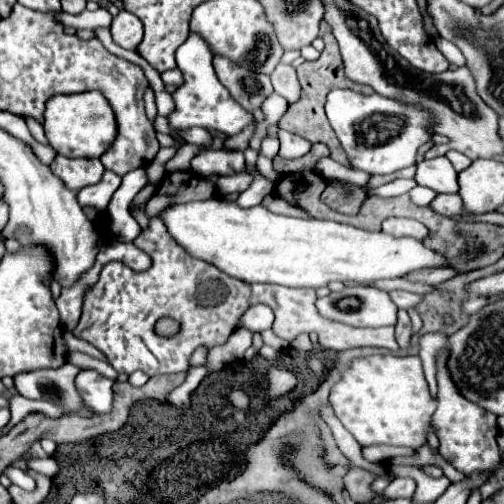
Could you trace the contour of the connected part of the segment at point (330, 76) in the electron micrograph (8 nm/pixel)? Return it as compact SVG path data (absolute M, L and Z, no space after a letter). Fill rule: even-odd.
M325 33L323 41L325 41L325 49L321 51L321 57L315 59L315 61L301 63L297 67L297 77L299 77L303 93L301 93L301 99L287 109L287 113L283 115L279 125L281 127L285 125L287 131L291 131L291 133L295 133L295 135L299 135L299 137L303 137L303 139L307 139L311 143L325 143L331 149L331 157L335 161L339 161L345 167L351 167L349 159L347 159L347 153L341 149L341 143L337 141L337 135L333 133L333 129L331 129L331 125L329 125L329 121L325 117L325 109L323 109L327 93L331 89L335 89L335 87L349 87L349 81L347 81L347 77L343 73L343 61L341 61L335 37L331 33Z

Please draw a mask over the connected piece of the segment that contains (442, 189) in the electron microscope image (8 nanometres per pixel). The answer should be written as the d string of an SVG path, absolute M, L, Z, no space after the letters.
M437 157L431 161L417 163L415 181L437 193L457 193L457 171L447 157Z

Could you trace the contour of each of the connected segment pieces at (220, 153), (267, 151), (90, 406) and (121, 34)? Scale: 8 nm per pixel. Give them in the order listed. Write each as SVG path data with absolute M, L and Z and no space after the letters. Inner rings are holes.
M211 150L195 156L190 165L192 170L201 176L231 175L231 173L243 171L245 157L243 157L243 151Z
M273 135L273 137L267 137L263 143L261 143L261 149L259 149L263 155L267 157L275 157L277 151L279 151L279 135Z
M81 371L75 377L77 391L81 393L81 399L85 401L85 411L101 415L111 411L113 403L113 391L111 391L111 379L99 375L97 371Z
M119 11L111 21L111 35L113 41L123 49L135 51L143 39L143 23L133 13Z

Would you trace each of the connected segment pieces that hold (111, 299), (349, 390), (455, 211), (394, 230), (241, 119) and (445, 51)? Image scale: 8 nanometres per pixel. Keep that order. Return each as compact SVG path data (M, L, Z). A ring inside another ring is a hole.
M159 217L150 218L149 227L141 231L134 244L151 257L151 267L147 271L133 271L121 261L107 263L99 275L97 285L87 291L83 301L83 315L77 327L71 331L75 337L85 339L93 347L97 347L117 373L129 375L133 371L143 371L149 377L153 377L153 375L187 371L189 357L199 345L205 345L209 349L215 345L223 345L235 331L241 315L251 305L257 303L265 303L273 309L275 313L273 331L287 343L291 343L301 333L315 331L323 339L325 343L323 347L333 351L345 351L355 347L377 347L389 351L399 349L393 327L383 327L397 323L397 305L383 289L347 287L341 293L331 293L323 299L317 299L313 289L291 289L281 285L249 285L245 281L229 277L215 265L209 265L201 259L193 259L189 253L185 253L185 249L181 249L177 241L169 237L169 231L165 231L165 225ZM351 295L359 297L361 307L341 311L337 303L343 297ZM161 317L181 321L181 333L171 339L155 335L153 325Z
M371 355L355 359L343 379L331 389L331 405L343 427L359 445L401 445L421 447L425 433L433 431L431 415L437 401L429 395L419 357Z
M437 195L437 199L431 203L431 207L447 217L459 215L459 217L467 217L471 213L465 213L465 207L461 205L461 197L459 195Z
M397 219L397 221L385 221L383 223L383 231L395 237L415 237L415 239L423 239L427 235L427 227L419 221L413 219Z
M189 33L187 41L177 49L177 67L183 73L185 83L173 93L177 109L169 115L169 121L175 129L189 129L189 127L203 127L209 131L221 131L225 135L237 135L249 121L253 119L253 113L241 109L233 97L229 97L229 91L217 81L215 69L213 69L213 53L205 39L201 39L199 33Z
M437 38L434 43L450 64L454 64L457 67L466 65L463 54L453 43L443 38Z

